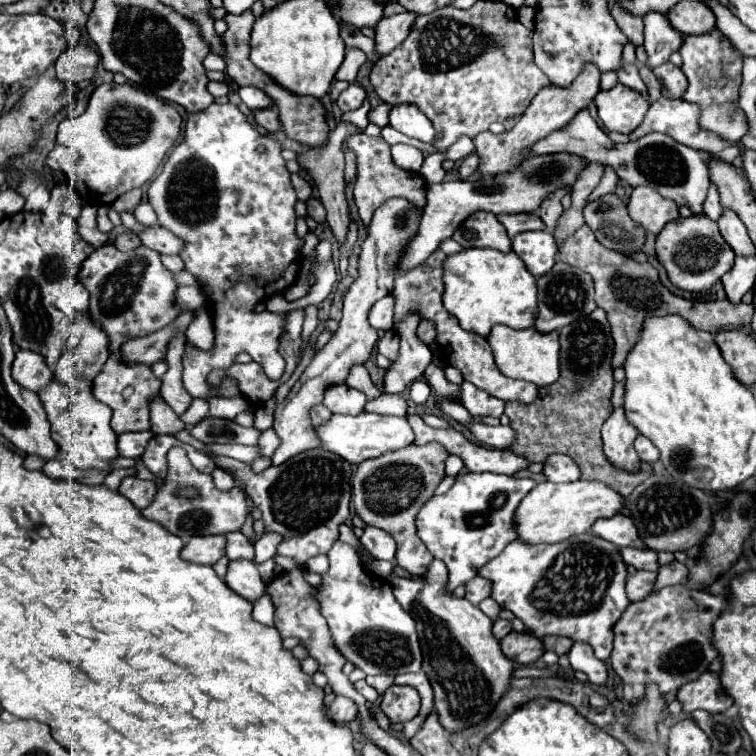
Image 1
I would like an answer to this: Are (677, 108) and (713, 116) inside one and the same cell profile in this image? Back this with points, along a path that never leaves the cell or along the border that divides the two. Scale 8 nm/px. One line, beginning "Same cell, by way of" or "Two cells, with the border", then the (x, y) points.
Two cells, with the border (701, 110), (699, 128), (717, 135), (720, 139), (726, 140), (732, 145)

